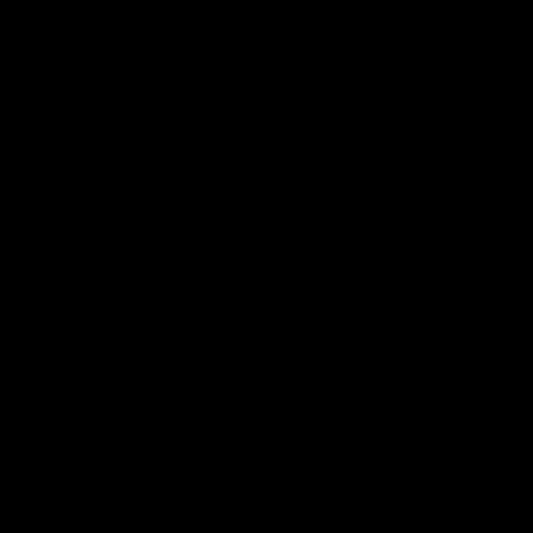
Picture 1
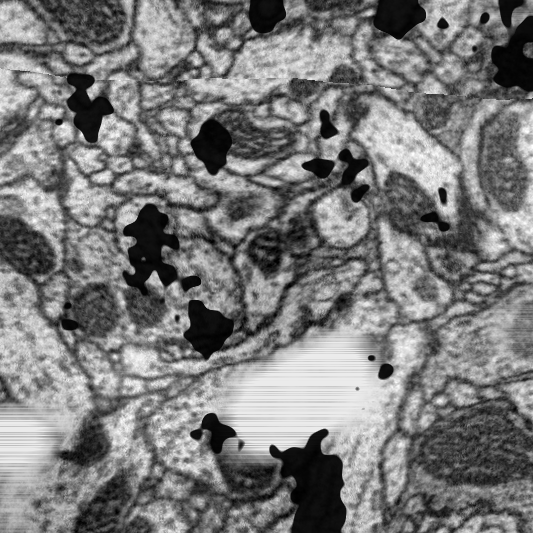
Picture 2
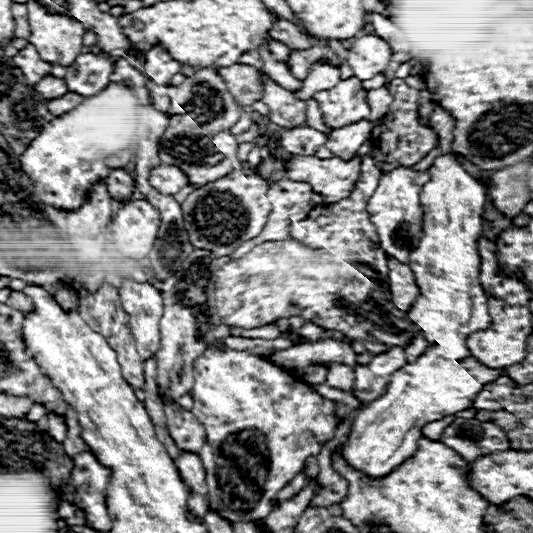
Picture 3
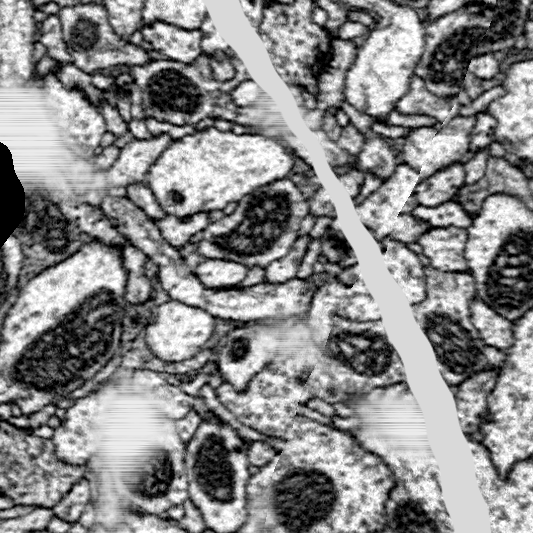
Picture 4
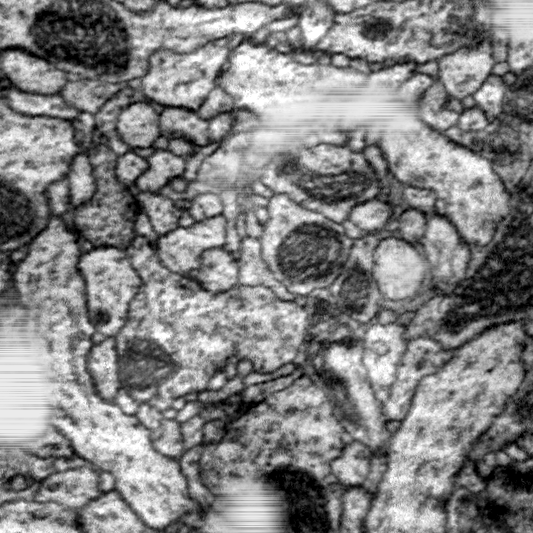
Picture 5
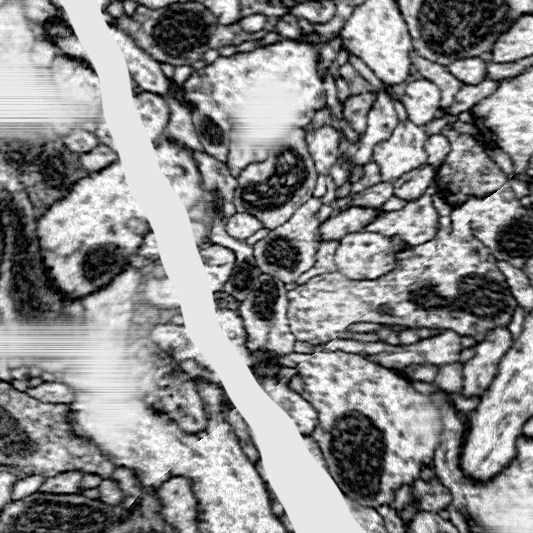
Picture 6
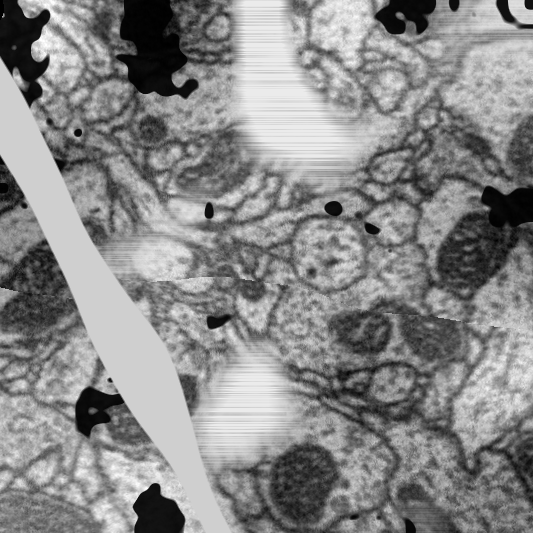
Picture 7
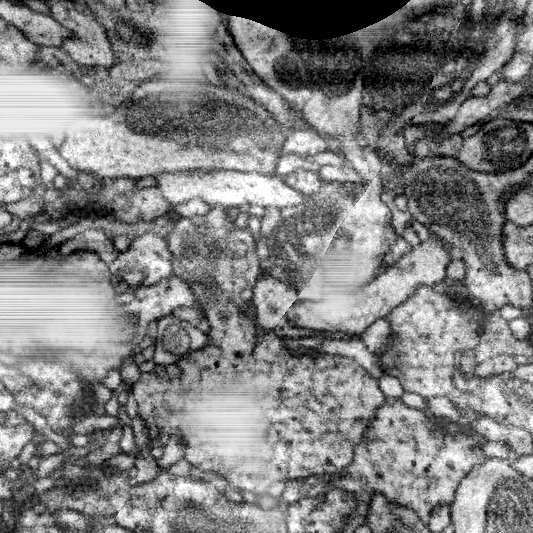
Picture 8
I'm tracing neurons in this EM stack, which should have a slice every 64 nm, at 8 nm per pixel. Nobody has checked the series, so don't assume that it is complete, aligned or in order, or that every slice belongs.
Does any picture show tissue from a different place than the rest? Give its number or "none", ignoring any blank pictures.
8

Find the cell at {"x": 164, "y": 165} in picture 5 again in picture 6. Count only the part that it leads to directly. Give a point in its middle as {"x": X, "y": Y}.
{"x": 405, "y": 151}

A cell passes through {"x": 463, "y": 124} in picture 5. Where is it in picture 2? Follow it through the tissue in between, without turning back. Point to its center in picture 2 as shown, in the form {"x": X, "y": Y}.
{"x": 450, "y": 72}

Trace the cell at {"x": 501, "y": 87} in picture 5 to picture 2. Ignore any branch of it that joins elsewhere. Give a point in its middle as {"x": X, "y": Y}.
{"x": 467, "y": 48}

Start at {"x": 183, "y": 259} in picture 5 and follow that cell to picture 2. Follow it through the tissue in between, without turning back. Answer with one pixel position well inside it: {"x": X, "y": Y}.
{"x": 85, "y": 203}

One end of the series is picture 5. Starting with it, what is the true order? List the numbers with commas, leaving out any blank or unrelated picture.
5, 3, 6, 2, 7, 4

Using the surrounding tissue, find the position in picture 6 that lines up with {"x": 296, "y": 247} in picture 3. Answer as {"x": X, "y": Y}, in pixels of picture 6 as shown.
{"x": 348, "y": 278}

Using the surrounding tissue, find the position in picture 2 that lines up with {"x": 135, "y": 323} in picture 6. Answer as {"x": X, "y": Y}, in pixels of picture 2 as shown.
{"x": 374, "y": 259}

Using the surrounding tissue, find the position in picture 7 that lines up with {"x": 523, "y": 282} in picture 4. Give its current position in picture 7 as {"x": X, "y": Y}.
{"x": 478, "y": 255}

